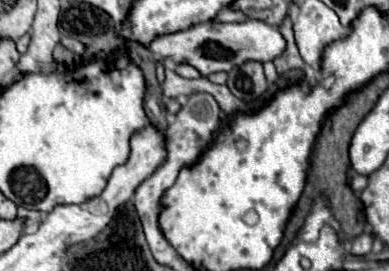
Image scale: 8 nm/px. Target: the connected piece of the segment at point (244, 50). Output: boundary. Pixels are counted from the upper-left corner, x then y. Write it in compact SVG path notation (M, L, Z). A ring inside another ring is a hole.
M243 20L243 22L231 22L231 24L217 24L217 22L203 22L195 24L189 30L159 36L149 46L151 52L155 52L161 58L171 58L175 64L187 62L195 66L203 76L211 72L229 72L241 64L247 62L273 62L277 56L281 56L287 48L285 38L281 36L279 28L273 28L261 20Z

